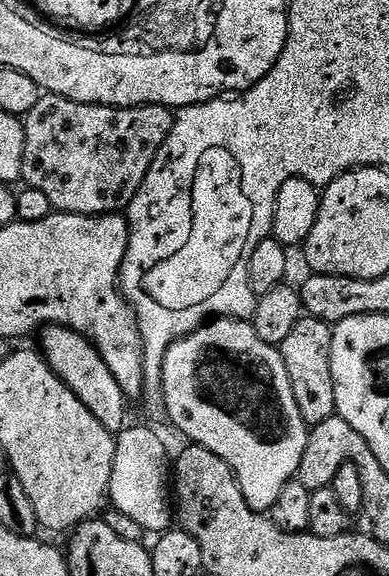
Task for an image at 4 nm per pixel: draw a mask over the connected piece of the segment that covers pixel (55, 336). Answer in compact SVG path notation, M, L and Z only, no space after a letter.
M49 324L40 330L40 335L40 352L52 371L79 397L79 401L91 409L92 415L105 429L114 435L123 431L128 422L129 401L92 340L61 324Z

